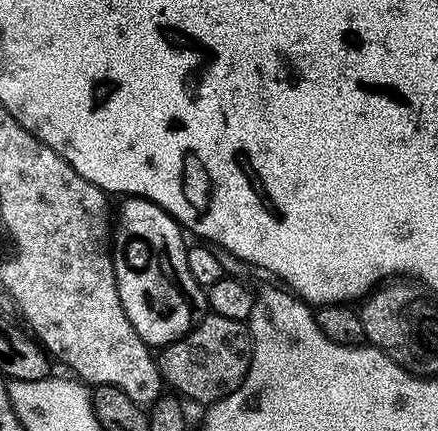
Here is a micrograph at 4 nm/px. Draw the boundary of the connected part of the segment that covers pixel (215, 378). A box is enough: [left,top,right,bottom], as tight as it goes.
[159,312,253,403]

